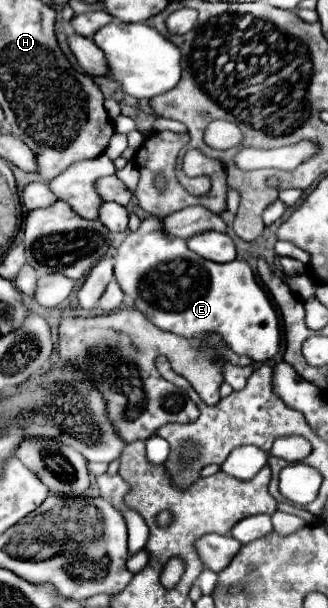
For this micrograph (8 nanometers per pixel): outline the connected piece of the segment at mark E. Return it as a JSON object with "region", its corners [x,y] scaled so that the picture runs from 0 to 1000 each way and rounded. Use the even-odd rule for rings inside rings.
{"region":[[[454,355],[430,362],[424,378],[387,385],[357,411],[351,461],[405,503],[491,543],[570,556],[662,546],[716,582],[747,582],[777,595],[832,589],[851,576],[845,516],[759,434],[741,428],[692,434],[619,428],[570,408],[558,391],[497,378],[497,359]]]}

